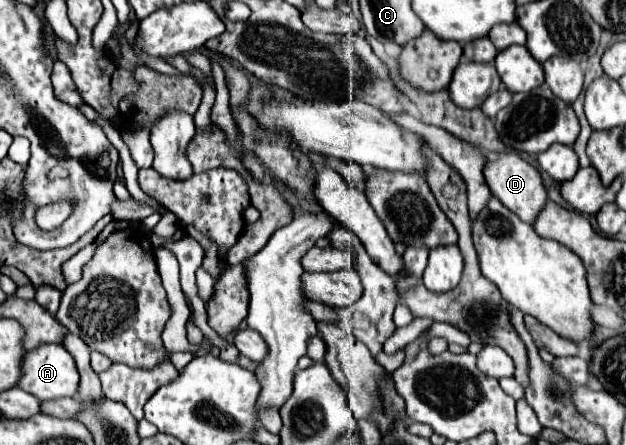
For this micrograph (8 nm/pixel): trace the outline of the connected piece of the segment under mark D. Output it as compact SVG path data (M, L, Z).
M501 153L499 155L499 161L489 161L487 167L485 167L485 179L487 179L487 185L489 189L493 189L491 193L509 209L513 211L521 221L533 225L537 215L541 213L541 209L545 207L547 203L547 191L545 191L545 185L541 181L541 175L539 171L529 165L527 161L523 161L519 155L515 153Z

